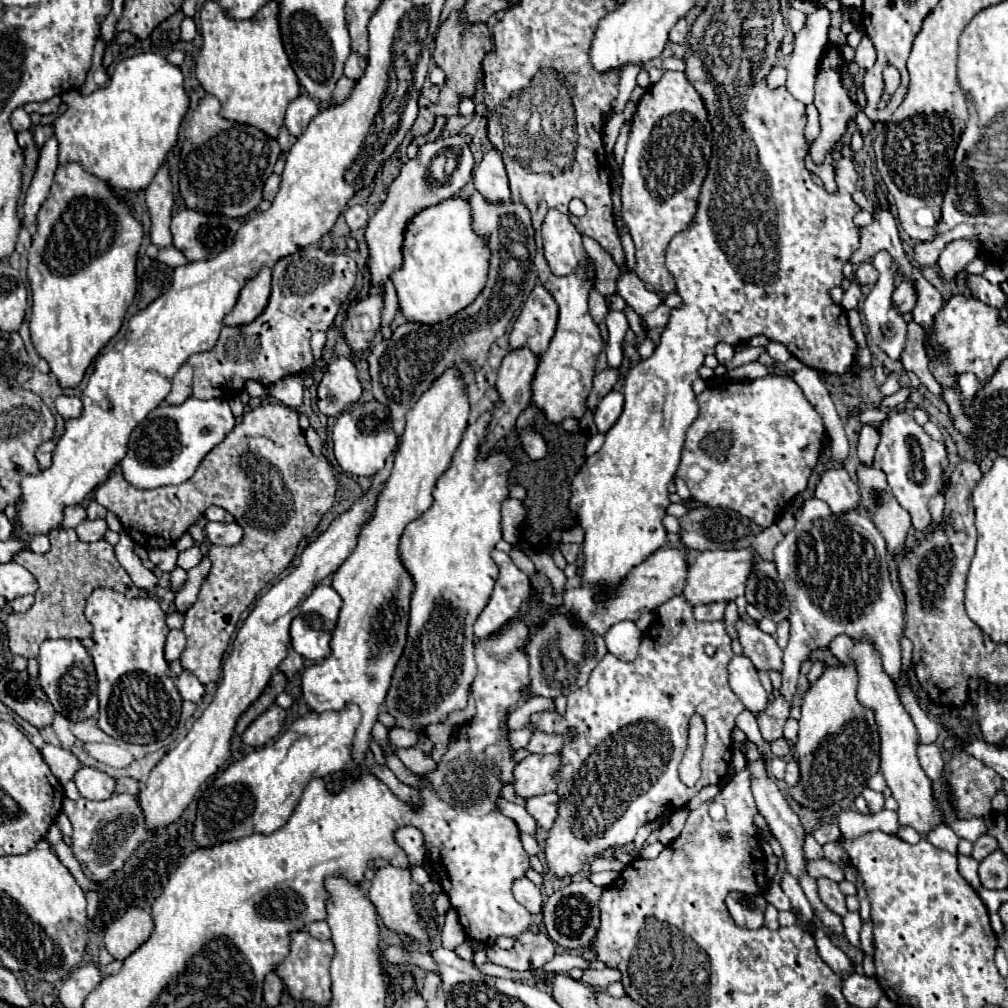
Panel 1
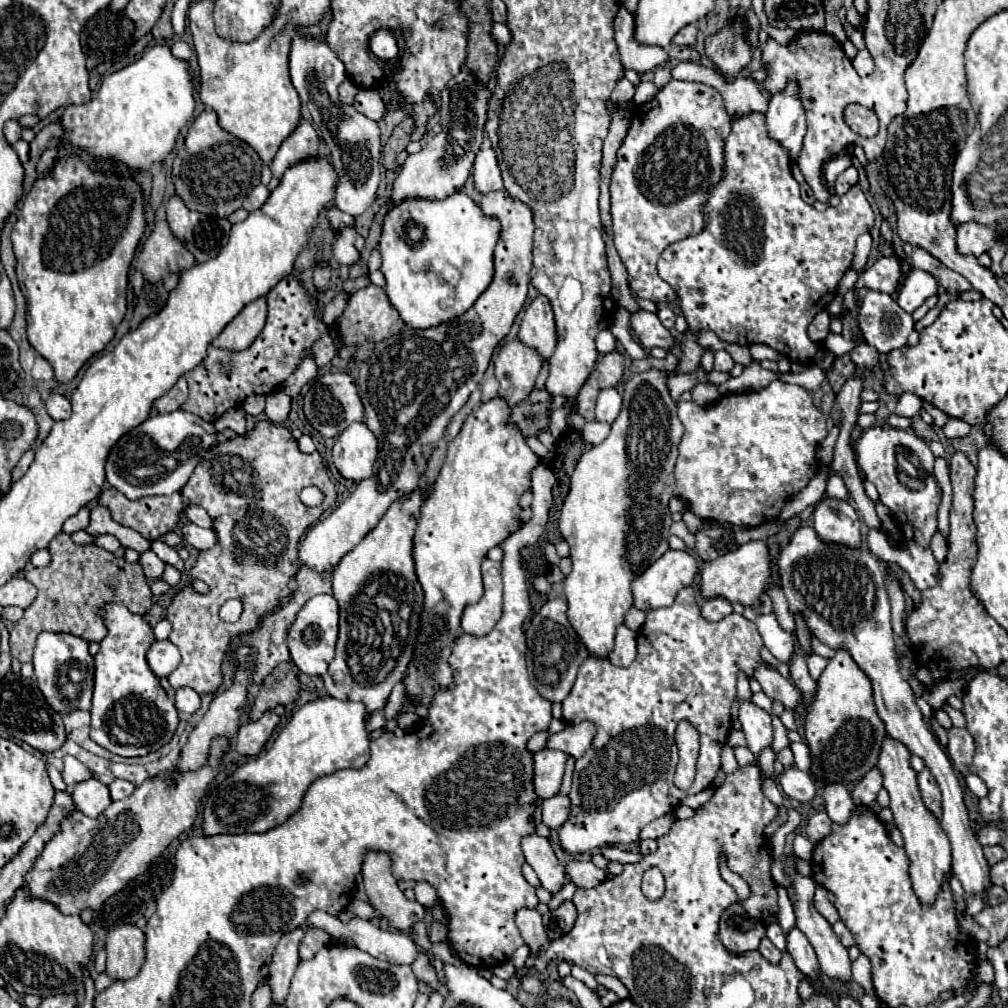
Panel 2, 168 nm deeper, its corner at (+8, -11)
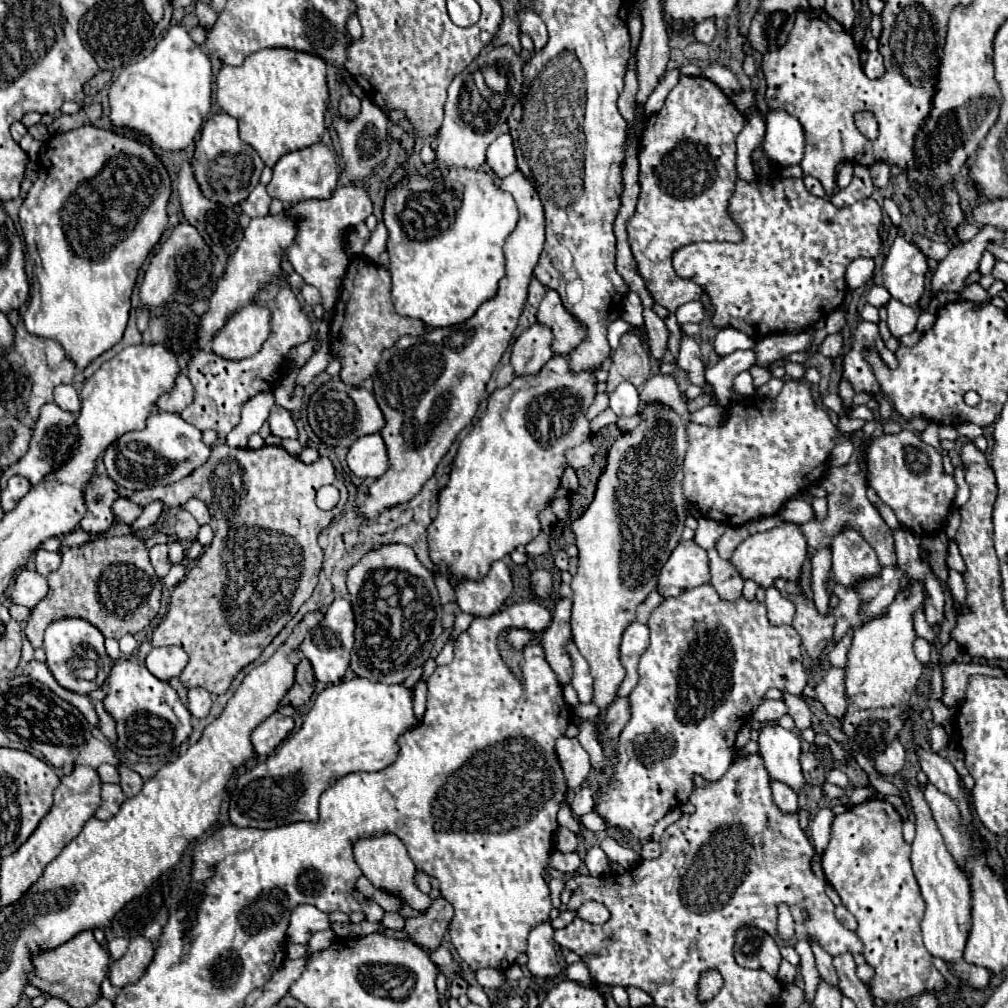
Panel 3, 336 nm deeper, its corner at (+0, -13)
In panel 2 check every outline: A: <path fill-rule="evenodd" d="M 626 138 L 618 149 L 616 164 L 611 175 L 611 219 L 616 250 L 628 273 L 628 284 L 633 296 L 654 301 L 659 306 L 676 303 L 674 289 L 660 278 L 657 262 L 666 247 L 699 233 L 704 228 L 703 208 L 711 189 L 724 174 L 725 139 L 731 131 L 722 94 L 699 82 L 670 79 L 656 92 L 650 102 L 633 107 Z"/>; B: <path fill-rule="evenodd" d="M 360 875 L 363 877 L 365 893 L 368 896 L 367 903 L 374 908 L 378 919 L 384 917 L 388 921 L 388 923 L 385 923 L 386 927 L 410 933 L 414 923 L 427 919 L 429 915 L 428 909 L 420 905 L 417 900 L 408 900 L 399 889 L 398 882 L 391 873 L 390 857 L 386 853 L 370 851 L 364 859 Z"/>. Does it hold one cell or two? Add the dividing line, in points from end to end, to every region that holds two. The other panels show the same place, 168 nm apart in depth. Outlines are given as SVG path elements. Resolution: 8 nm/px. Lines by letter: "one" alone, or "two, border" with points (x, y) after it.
A: one
B: one

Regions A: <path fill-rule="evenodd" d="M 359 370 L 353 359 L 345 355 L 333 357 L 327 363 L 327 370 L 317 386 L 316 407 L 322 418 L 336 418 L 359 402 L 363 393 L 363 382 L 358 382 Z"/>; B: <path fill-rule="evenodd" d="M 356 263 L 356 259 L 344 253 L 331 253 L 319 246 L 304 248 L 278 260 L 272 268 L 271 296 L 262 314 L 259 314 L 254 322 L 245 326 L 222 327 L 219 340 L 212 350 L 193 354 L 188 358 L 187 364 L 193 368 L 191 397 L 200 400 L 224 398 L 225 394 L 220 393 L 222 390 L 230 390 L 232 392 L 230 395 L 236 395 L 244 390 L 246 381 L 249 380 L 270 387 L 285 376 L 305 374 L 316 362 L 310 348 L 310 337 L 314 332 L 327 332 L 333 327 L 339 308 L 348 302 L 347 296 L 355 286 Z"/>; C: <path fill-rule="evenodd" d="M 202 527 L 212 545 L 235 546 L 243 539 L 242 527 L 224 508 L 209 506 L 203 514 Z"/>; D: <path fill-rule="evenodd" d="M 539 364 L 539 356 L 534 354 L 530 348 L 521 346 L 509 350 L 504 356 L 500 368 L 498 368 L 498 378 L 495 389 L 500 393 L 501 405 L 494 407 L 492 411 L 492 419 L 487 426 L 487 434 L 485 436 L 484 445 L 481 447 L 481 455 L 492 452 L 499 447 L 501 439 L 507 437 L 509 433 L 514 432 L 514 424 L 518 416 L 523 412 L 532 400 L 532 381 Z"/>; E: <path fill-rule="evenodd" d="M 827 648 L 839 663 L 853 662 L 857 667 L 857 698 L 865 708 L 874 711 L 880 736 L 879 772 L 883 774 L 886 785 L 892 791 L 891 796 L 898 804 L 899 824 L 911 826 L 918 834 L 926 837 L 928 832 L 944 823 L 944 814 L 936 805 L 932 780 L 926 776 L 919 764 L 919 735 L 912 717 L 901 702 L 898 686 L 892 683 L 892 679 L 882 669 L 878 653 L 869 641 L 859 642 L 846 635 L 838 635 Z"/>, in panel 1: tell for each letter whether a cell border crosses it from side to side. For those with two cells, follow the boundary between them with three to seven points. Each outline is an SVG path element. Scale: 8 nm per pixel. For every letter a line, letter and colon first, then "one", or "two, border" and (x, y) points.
A: one
B: one
C: two, border (233, 521), (207, 520), (204, 522)
D: one
E: one

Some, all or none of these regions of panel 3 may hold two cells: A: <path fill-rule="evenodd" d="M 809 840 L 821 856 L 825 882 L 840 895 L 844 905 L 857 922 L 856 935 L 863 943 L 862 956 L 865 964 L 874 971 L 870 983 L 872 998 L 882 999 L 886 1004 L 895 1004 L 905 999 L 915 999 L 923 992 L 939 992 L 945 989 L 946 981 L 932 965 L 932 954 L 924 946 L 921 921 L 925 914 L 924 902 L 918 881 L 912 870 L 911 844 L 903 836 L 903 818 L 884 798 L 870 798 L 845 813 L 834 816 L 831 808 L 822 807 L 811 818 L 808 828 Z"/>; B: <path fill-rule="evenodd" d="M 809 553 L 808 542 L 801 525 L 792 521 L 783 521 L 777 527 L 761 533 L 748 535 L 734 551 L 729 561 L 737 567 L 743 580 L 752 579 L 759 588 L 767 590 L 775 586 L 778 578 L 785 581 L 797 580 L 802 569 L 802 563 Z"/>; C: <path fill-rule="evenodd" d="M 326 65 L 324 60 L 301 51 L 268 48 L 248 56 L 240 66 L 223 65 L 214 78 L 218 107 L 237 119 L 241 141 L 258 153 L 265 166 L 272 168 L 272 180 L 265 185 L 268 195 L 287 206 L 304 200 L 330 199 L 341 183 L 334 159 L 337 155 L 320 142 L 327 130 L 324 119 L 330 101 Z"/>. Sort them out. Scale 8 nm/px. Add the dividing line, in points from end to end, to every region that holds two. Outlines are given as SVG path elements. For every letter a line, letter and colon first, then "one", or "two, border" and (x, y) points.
A: two, border (835, 816), (830, 826), (829, 840), (821, 856)
B: one
C: two, border (319, 142), (286, 152), (272, 168)

